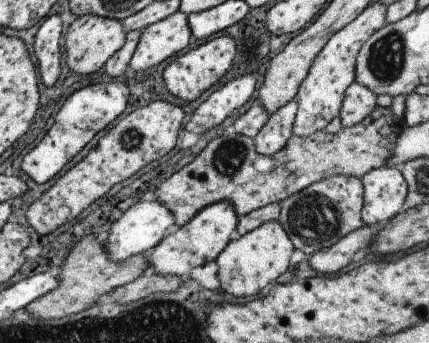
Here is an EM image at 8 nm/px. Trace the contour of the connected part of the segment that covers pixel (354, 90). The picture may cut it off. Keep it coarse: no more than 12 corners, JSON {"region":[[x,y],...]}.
{"region":[[354,81],[344,93],[339,117],[344,127],[362,122],[377,94]]}

